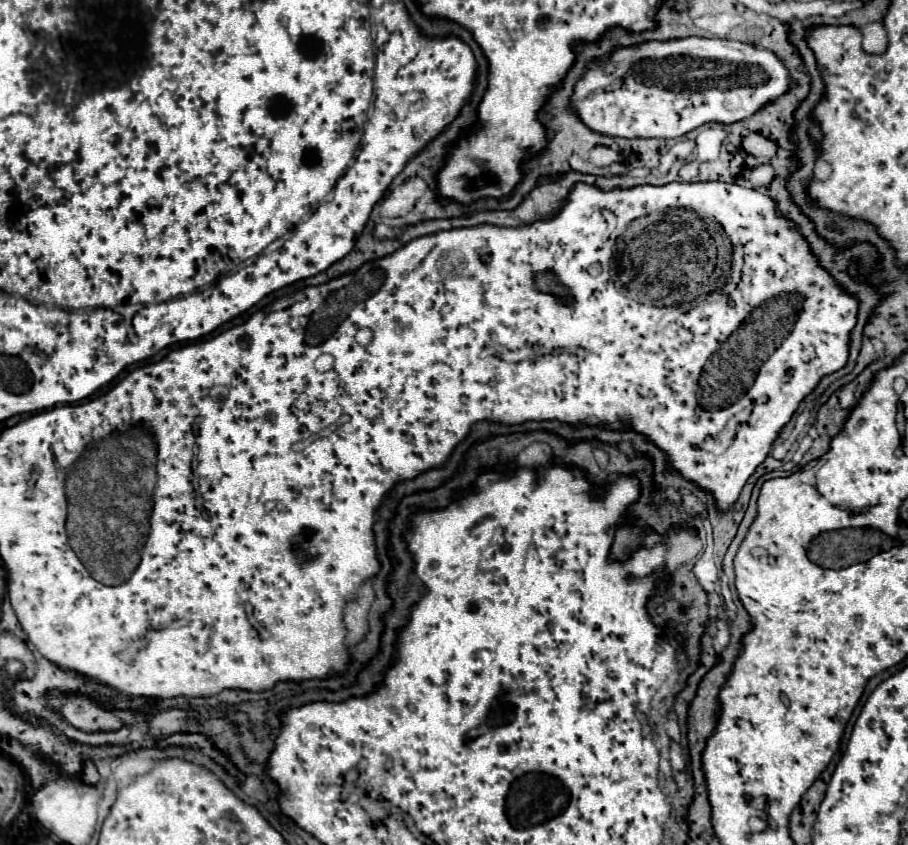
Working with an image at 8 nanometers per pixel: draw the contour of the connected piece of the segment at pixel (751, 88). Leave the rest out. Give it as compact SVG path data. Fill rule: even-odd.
M688 36L688 38L674 38L674 40L648 40L648 42L640 42L634 46L618 46L612 50L612 54L608 56L608 60L594 60L586 66L586 72L580 76L580 80L574 84L574 94L570 96L570 108L576 112L576 116L590 128L596 130L598 134L604 136L612 136L612 138L680 138L686 132L706 124L706 122L724 122L724 124L732 124L738 120L744 120L748 116L752 116L754 112L758 112L766 102L776 100L778 96L782 96L784 92L788 92L788 84L790 84L790 76L788 70L784 68L784 64L770 52L770 50L762 50L756 48L752 44L744 44L744 42L734 42L734 40L722 40L722 38L698 38L698 36ZM606 66L614 66L612 72L606 72Z

